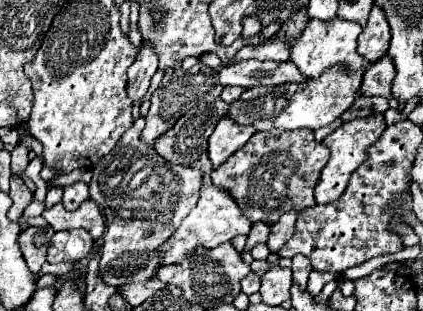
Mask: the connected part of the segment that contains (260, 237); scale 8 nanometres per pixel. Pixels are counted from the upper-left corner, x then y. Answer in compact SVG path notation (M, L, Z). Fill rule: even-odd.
M256 222L248 234L248 242L246 242L246 250L252 250L256 244L262 244L268 240L268 232L270 232L270 226L264 224L264 222Z

